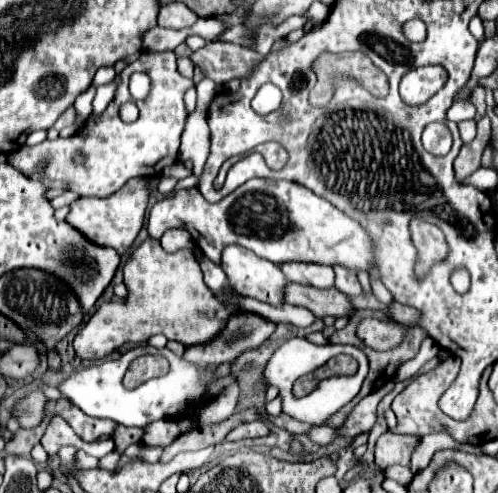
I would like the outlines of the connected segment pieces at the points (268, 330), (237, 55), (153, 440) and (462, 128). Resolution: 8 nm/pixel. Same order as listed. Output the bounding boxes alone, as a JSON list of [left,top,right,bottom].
[[183,313,273,365],[191,43,263,85],[145,419,179,447],[459,121,475,143]]

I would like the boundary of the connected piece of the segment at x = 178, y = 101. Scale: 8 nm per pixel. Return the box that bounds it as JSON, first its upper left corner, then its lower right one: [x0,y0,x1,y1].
[7,53,192,197]

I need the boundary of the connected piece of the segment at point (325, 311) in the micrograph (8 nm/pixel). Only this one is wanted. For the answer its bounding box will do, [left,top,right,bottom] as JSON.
[283,283,351,317]

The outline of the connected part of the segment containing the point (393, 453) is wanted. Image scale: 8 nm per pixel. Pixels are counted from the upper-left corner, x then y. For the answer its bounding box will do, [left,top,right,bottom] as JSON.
[375,433,417,471]

